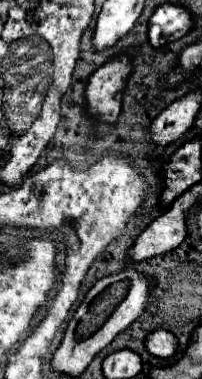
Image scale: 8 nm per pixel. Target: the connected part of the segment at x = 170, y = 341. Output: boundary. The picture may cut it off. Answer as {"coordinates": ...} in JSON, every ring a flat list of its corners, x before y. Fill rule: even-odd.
{"coordinates":[[156,330,148,334,146,348,150,354,158,358,170,358,176,352,176,336,168,330]]}

